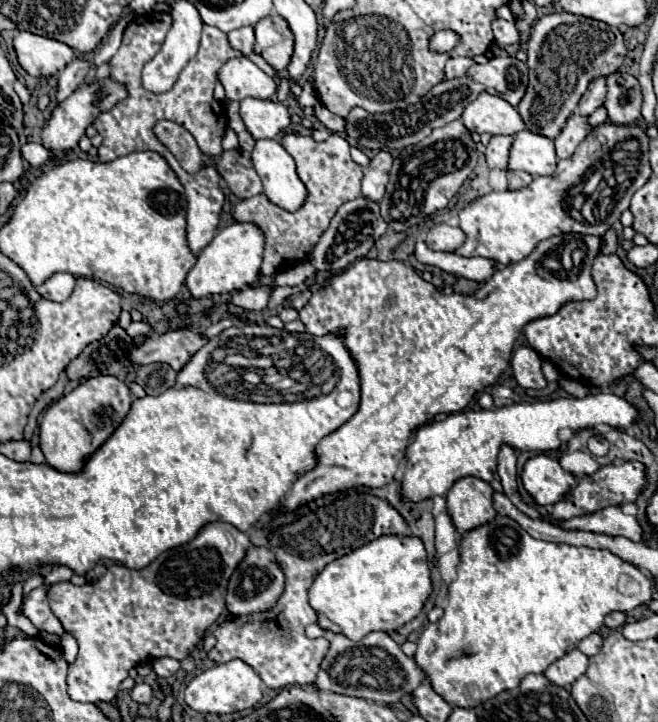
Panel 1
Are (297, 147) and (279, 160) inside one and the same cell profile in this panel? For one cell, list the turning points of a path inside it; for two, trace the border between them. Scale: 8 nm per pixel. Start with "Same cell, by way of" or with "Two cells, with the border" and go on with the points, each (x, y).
Two cells, with the border (264, 193), (273, 204), (289, 212), (299, 210), (307, 199), (308, 190), (297, 174), (295, 161), (291, 154), (281, 146), (278, 139)

